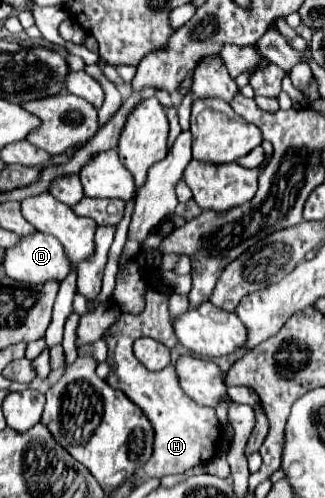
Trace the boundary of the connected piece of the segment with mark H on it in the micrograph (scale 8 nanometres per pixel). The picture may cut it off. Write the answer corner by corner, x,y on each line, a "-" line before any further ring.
147,282
147,294
145,294
145,310
139,316
121,312
119,320
103,332
103,340
109,348
107,364
111,368
107,376
107,384
115,390
125,392
129,400
133,400
145,412
145,416
151,420
155,428
153,456
147,462
147,466
141,466
135,472
143,482
153,476
161,478
165,474
179,474
197,464
205,464
213,456
221,426
215,418
213,408
195,404
181,390
175,370
165,368
159,372
151,372
137,360
137,356
133,354
133,342
141,336
151,336
169,348
173,348
178,343
169,320
169,294
155,290
149,282

